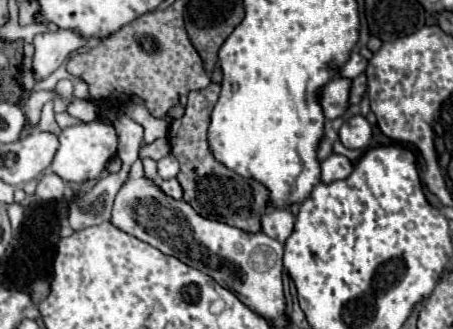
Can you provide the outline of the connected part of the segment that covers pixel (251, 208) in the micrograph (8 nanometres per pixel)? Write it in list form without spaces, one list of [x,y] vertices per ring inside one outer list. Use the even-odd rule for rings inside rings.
[[[211,83],[201,91],[191,91],[185,105],[185,115],[173,121],[169,127],[171,155],[181,163],[177,181],[183,187],[183,199],[189,201],[189,205],[193,205],[193,209],[203,217],[223,221],[249,233],[261,233],[261,217],[271,207],[269,189],[255,179],[241,177],[239,173],[227,169],[213,157],[209,147],[207,129],[211,123],[211,111],[219,99],[219,91],[221,87],[217,83]]]

